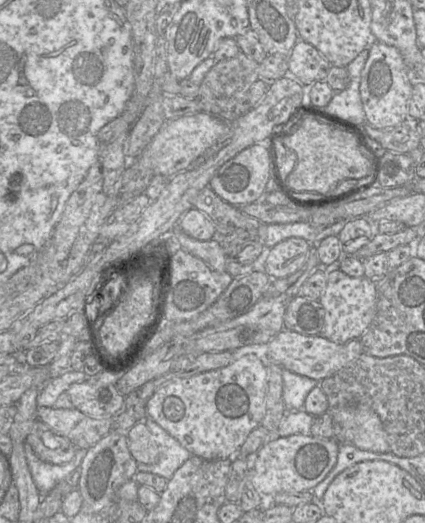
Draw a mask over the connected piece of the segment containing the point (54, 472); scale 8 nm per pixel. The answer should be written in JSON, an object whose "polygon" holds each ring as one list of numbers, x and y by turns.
{"polygon":[[25,443,25,455,32,479,41,494,48,493,59,482,77,470,85,455,84,449,77,449,74,458,65,464,56,465,38,458,29,444]]}

